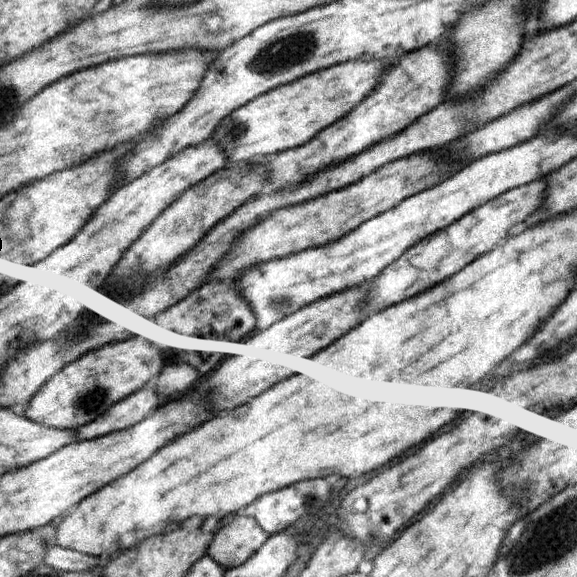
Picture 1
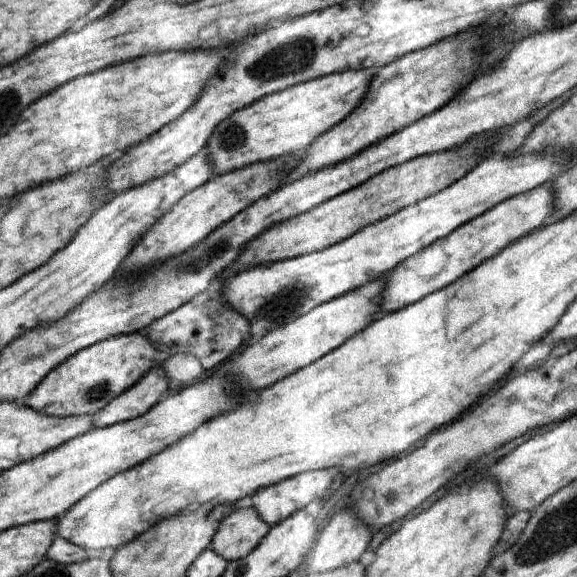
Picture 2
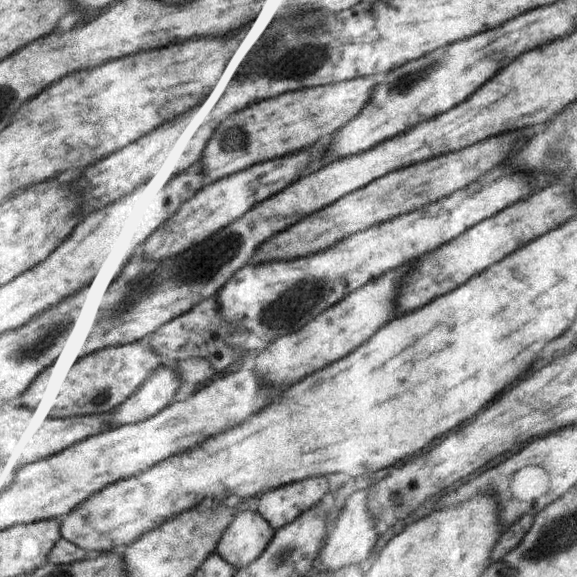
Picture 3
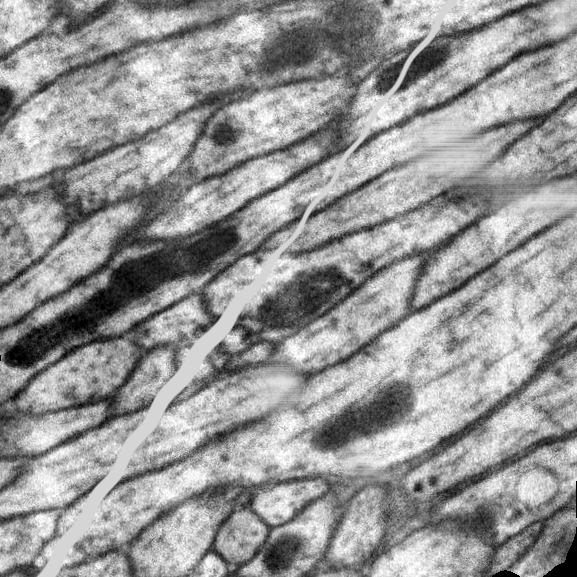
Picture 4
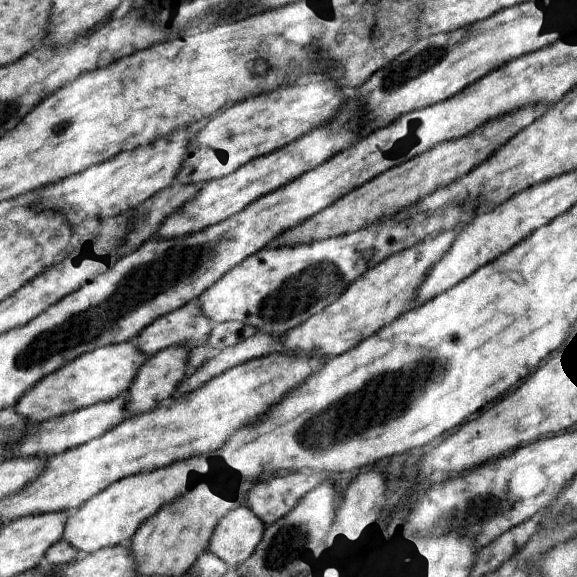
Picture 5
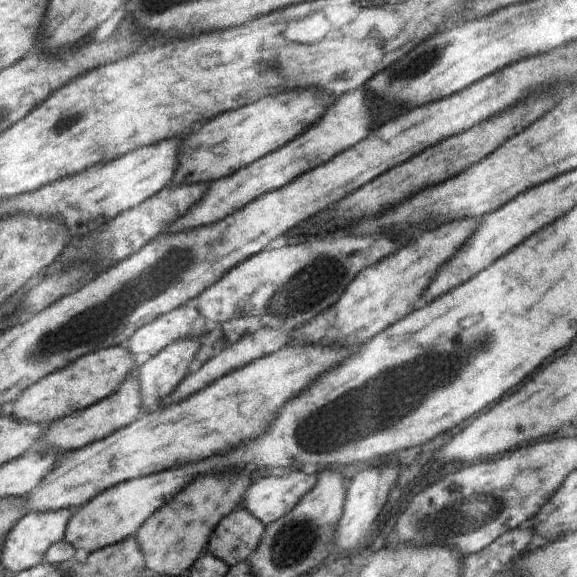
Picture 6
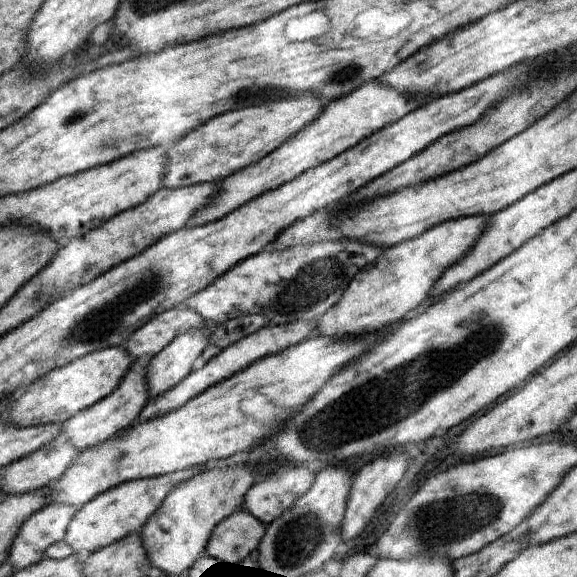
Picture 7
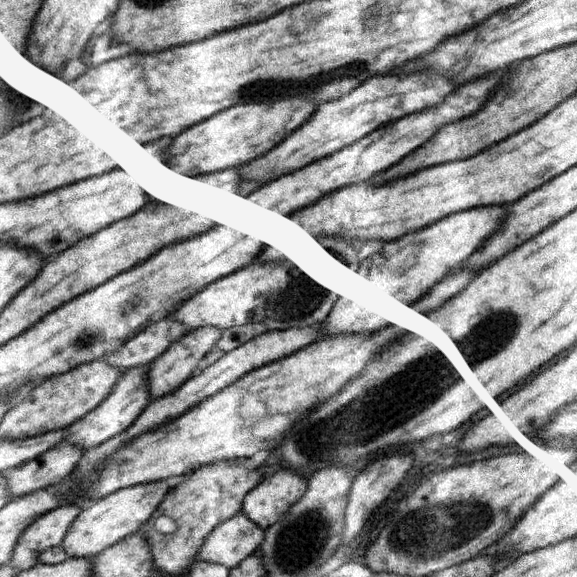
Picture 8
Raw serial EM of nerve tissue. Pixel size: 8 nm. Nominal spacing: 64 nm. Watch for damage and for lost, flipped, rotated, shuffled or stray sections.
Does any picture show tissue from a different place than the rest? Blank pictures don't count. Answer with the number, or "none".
none

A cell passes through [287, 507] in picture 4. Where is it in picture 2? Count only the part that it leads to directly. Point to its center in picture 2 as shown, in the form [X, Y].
[275, 505]

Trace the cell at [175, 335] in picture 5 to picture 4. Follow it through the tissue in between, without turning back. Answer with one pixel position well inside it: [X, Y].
[184, 325]

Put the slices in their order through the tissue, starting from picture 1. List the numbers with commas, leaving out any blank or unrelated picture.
1, 2, 3, 4, 5, 6, 7, 8

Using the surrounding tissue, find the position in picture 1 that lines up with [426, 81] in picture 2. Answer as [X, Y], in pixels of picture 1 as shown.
[428, 75]

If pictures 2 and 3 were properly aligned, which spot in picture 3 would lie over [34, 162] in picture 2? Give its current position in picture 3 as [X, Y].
[29, 159]

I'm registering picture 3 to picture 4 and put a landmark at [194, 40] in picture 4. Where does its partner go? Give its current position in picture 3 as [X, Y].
[199, 44]

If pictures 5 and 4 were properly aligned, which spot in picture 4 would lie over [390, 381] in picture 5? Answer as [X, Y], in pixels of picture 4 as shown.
[399, 387]

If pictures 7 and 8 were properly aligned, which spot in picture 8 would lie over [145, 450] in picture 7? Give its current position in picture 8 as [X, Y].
[140, 456]

